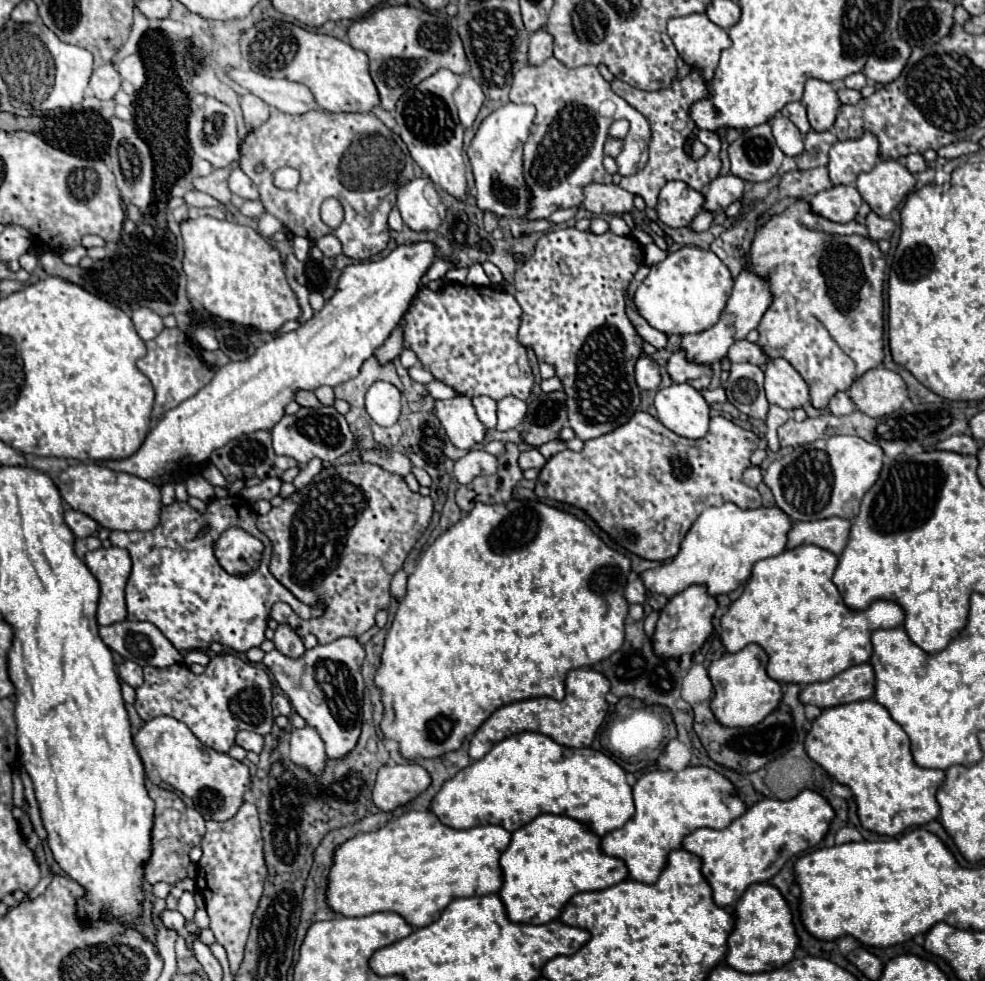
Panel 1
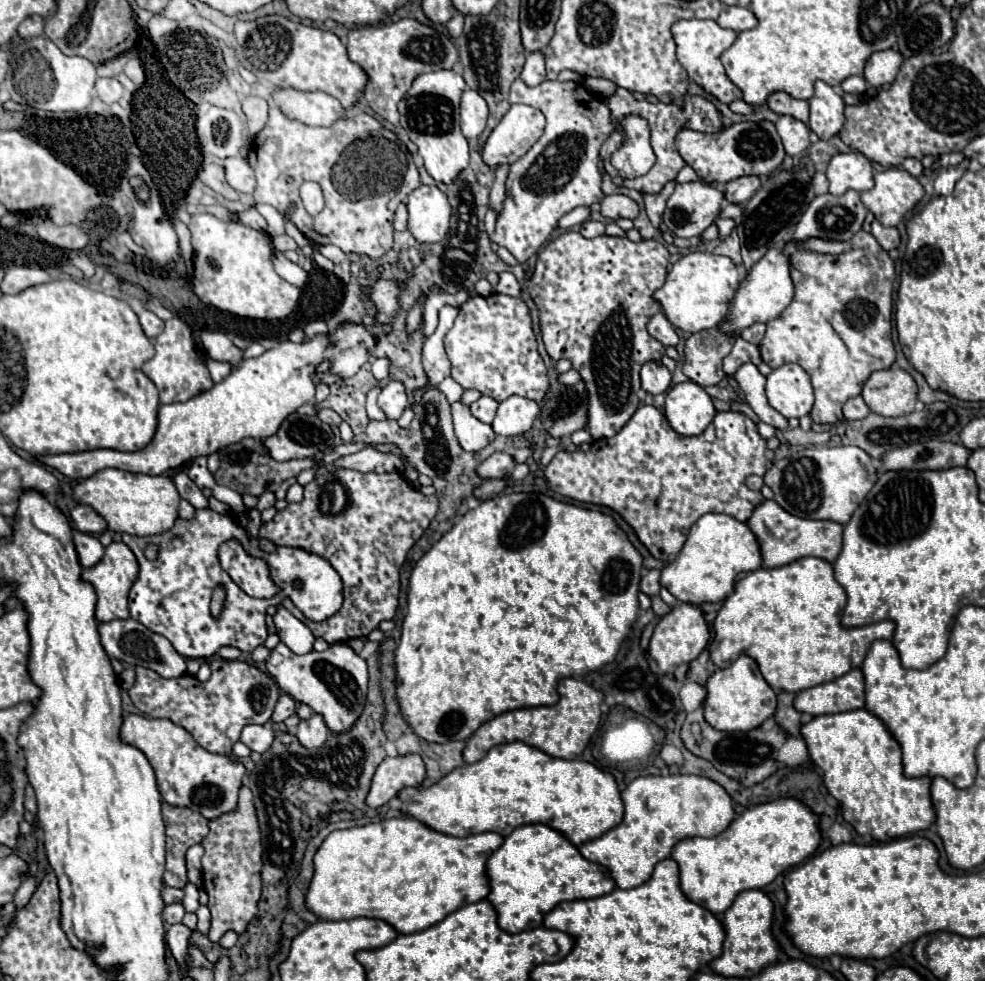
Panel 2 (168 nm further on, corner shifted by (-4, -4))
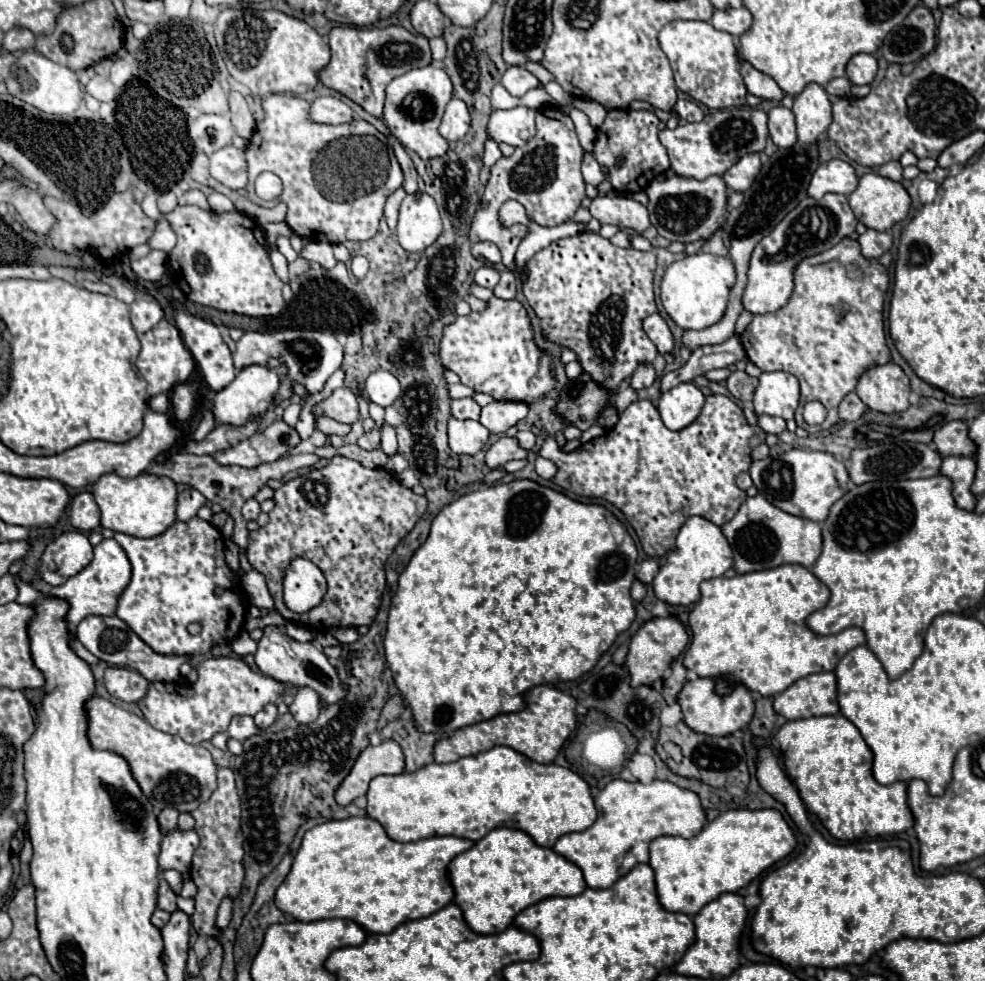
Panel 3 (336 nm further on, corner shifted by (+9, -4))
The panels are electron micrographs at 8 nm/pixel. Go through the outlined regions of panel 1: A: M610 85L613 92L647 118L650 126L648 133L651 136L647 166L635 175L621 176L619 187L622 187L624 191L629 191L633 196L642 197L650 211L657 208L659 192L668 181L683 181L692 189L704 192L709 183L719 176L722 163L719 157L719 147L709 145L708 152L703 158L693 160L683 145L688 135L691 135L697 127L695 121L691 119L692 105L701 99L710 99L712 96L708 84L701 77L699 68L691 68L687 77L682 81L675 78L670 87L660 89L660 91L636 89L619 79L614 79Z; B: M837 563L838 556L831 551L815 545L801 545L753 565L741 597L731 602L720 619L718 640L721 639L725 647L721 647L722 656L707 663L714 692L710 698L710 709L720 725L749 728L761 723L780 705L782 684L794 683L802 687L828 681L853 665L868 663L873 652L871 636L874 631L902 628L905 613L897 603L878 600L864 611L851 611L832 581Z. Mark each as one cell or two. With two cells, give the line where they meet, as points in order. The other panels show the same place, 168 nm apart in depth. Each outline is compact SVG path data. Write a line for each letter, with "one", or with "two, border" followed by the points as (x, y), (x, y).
A: one
B: two, border (723, 652), (734, 652), (749, 643), (758, 644), (767, 657), (766, 672), (781, 684)

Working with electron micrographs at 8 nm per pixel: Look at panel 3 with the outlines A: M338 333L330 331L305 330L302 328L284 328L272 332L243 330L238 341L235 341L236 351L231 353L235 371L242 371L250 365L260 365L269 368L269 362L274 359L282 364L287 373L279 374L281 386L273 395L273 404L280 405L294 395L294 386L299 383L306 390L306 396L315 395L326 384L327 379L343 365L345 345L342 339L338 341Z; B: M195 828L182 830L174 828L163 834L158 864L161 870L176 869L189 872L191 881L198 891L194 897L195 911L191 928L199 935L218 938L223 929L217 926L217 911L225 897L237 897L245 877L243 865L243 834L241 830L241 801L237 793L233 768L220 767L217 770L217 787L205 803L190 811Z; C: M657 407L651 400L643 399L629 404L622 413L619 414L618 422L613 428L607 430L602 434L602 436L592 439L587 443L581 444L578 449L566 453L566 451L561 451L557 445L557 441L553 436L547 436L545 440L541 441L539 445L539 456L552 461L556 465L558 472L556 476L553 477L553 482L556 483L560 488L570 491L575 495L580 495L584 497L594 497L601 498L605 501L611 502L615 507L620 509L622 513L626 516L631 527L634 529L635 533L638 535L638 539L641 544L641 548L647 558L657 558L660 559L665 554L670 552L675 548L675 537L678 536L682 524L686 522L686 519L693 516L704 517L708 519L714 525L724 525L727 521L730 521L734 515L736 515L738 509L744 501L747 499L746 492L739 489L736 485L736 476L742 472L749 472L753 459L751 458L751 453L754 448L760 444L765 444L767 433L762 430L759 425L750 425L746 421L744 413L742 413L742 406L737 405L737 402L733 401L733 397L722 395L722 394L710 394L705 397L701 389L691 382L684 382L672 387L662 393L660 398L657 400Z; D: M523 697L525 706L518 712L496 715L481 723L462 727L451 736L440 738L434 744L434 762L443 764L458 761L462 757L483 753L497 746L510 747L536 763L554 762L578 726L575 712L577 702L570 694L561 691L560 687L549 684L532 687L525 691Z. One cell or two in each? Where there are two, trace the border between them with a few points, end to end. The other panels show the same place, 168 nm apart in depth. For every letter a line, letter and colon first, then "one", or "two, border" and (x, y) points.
A: one
B: two, border (195, 828), (199, 842), (192, 853), (189, 871)
C: two, border (706, 397), (697, 416), (686, 426), (678, 430), (670, 429), (661, 420), (657, 407)
D: one

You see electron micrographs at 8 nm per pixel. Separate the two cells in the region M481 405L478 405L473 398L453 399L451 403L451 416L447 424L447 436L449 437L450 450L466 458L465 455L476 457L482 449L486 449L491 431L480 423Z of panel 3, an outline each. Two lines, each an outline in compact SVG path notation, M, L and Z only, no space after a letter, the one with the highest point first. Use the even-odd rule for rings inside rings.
M473 398L453 399L451 403L451 416L459 420L479 420L481 405Z
M450 416L447 424L450 450L466 458L465 455L476 457L482 449L486 449L491 431L480 423L480 420L459 420Z

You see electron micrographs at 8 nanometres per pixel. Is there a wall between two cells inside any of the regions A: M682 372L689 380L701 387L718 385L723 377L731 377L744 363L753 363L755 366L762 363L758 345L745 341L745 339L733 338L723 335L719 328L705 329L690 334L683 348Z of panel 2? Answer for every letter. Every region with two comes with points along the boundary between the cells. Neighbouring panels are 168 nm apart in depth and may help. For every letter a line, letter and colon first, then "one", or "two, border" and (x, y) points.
A: two, border (736, 338), (730, 350), (722, 359), (722, 370), (725, 376)

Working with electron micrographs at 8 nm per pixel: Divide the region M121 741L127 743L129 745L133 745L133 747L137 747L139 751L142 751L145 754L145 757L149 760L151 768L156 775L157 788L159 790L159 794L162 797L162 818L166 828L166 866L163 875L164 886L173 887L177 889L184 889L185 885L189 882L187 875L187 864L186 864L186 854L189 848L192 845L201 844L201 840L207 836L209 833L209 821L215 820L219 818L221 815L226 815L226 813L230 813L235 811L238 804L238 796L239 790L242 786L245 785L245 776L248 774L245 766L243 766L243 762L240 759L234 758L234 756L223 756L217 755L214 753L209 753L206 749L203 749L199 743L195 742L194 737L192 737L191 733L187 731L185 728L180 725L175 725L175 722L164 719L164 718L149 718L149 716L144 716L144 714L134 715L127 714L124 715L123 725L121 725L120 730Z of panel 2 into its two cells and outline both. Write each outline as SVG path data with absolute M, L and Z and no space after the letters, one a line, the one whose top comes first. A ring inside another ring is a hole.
M144 714L124 715L120 737L145 754L155 772L159 794L166 803L196 811L209 821L236 810L239 790L245 785L248 774L240 759L209 753L180 725Z
M162 800L162 818L166 828L166 866L163 875L164 886L177 889L184 889L189 882L187 875L186 854L192 845L201 844L201 840L209 833L209 820L196 811L191 811L186 807L175 807Z

